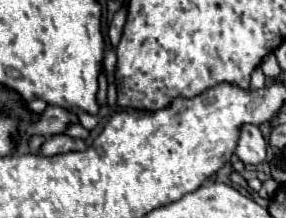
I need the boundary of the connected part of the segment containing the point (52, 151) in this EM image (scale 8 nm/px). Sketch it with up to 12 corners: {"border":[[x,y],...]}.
{"border":[[67,134],[47,138],[41,146],[45,156],[85,150],[85,142]]}

